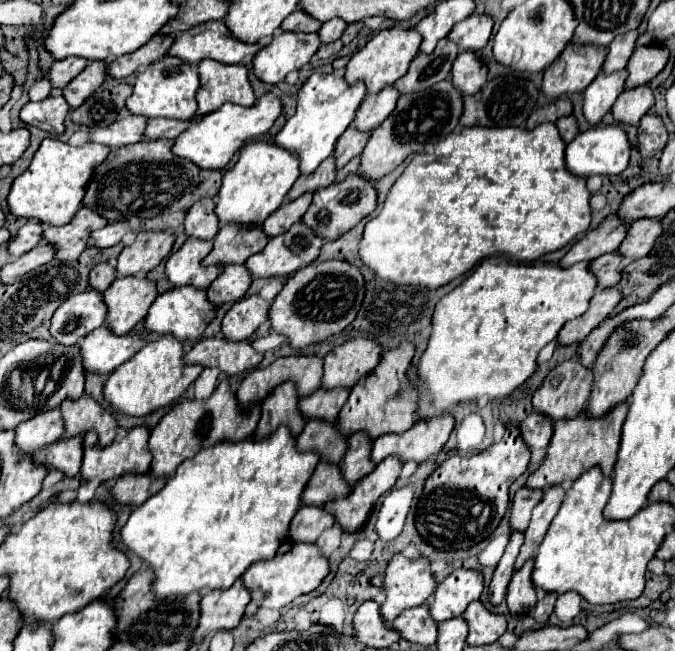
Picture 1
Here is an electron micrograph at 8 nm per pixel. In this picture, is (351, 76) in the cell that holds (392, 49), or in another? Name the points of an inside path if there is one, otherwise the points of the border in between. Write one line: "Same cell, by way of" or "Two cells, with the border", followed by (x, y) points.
Same cell, by way of (373, 63)

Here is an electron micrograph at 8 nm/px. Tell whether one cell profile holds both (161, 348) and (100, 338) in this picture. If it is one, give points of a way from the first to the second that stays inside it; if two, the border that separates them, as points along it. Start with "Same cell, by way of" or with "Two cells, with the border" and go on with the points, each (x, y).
Two cells, with the border (105, 377), (113, 373), (122, 363), (126, 363), (128, 359), (131, 359), (145, 346), (147, 341)

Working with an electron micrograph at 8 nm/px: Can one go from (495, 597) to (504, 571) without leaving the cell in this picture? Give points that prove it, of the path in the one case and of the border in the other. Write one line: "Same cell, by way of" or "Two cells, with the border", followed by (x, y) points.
Same cell, by way of (499, 584)

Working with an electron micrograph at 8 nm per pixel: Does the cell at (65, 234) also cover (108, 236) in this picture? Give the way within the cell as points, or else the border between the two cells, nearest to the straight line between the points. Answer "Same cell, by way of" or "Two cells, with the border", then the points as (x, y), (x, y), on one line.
Two cells, with the border (89, 246), (89, 234), (92, 234), (93, 230), (103, 229), (103, 226), (106, 226), (109, 222)

